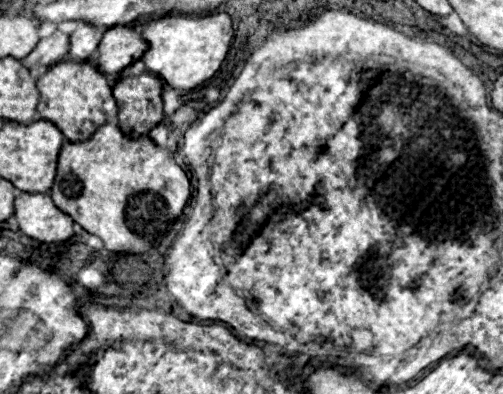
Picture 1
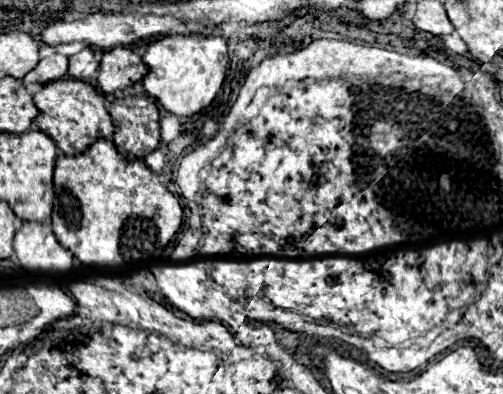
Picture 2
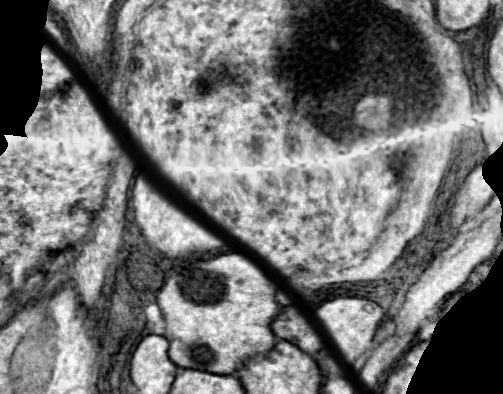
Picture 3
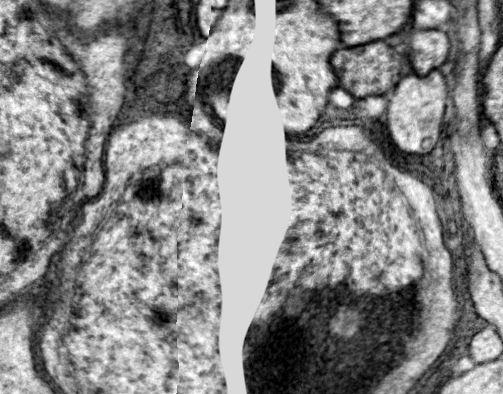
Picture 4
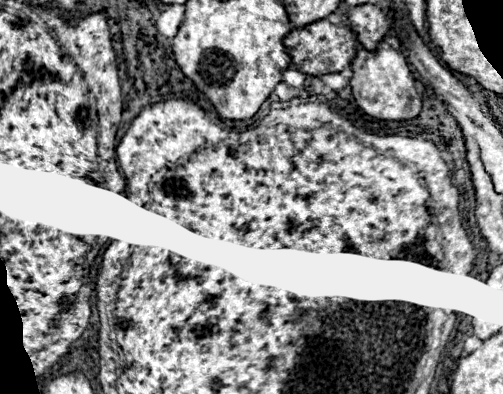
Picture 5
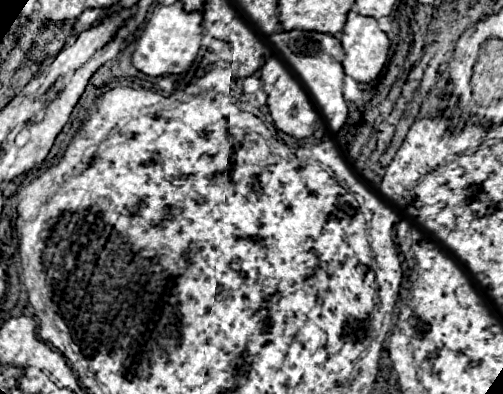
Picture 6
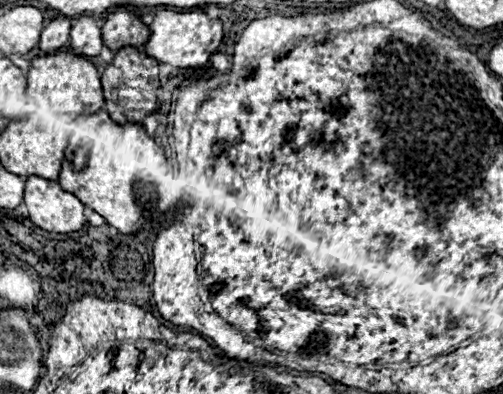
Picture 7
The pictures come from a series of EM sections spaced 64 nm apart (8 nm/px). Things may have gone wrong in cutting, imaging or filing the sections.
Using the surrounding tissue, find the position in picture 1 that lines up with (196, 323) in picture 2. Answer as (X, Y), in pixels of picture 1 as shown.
(200, 325)

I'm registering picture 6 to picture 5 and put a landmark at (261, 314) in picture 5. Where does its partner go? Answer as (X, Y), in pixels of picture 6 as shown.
(224, 293)

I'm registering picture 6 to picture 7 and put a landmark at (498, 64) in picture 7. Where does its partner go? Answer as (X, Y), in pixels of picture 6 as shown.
(26, 326)

